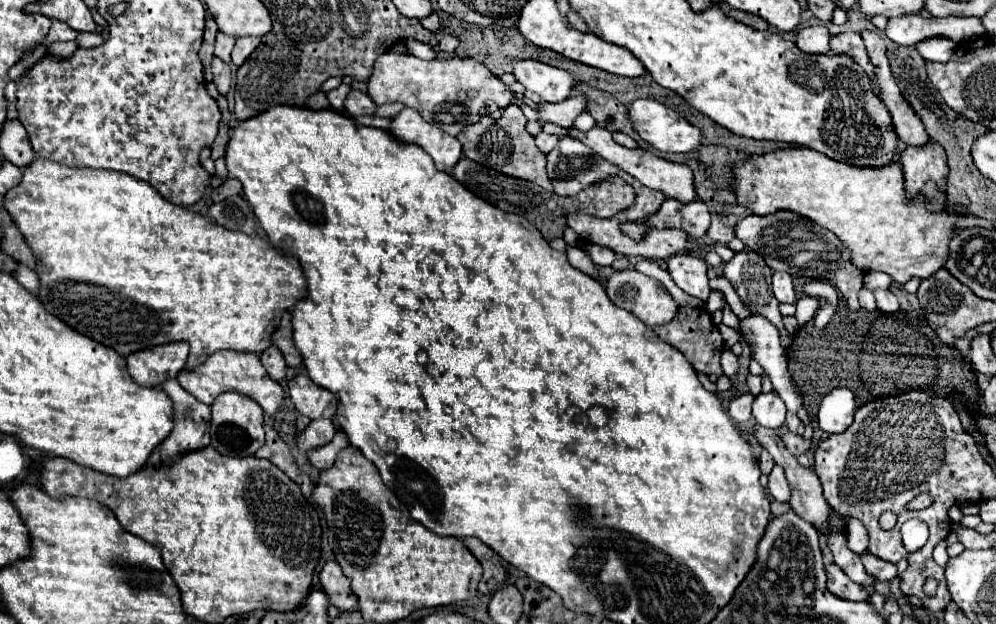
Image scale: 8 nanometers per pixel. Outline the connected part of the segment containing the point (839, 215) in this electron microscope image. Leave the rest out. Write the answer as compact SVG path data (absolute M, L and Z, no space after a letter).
M785 148L735 164L735 178L737 178L735 192L739 204L747 206L753 214L793 210L797 214L815 220L819 226L825 226L831 232L835 232L839 240L847 244L847 248L851 248L853 254L851 260L855 258L855 264L859 264L859 268L865 268L865 272L879 270L889 274L895 282L905 284L913 276L925 280L927 276L943 268L945 262L949 260L949 242L957 234L955 224L961 214L951 212L949 208L931 212L927 208L929 202L923 194L909 198L905 192L905 176L901 162L891 162L879 168L867 168L867 166L861 168L831 160L811 148Z

